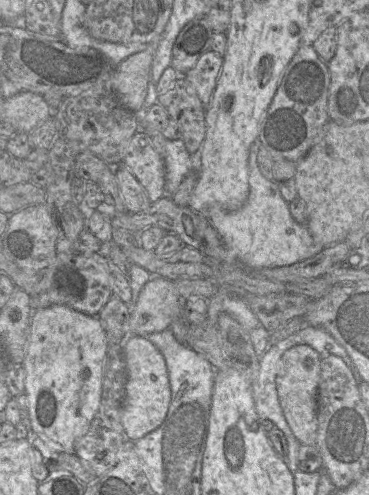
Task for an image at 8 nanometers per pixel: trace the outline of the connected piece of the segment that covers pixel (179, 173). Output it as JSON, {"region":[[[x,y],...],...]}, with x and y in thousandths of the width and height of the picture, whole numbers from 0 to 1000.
{"region":[[[493,281],[447,283],[447,396],[466,398],[499,358],[520,345],[520,313]]]}

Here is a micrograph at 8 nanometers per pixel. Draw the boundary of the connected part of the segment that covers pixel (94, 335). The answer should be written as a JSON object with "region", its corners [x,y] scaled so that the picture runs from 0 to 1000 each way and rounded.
{"region":[[[168,614],[87,632],[73,711],[60,733],[81,855],[100,879],[117,877],[154,893],[173,913],[201,915],[206,891],[266,836],[293,697],[263,638]]]}

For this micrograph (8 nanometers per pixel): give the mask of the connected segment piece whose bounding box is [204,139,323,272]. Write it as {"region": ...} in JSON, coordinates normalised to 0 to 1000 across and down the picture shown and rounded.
{"region":[[[699,281],[678,297],[675,394],[664,412],[637,426],[566,420],[553,430],[621,511],[678,549],[786,537],[854,517],[875,503],[851,489],[829,455],[805,451],[789,436],[783,412],[762,394],[759,370],[721,362],[707,349],[696,329],[705,297]]]}

